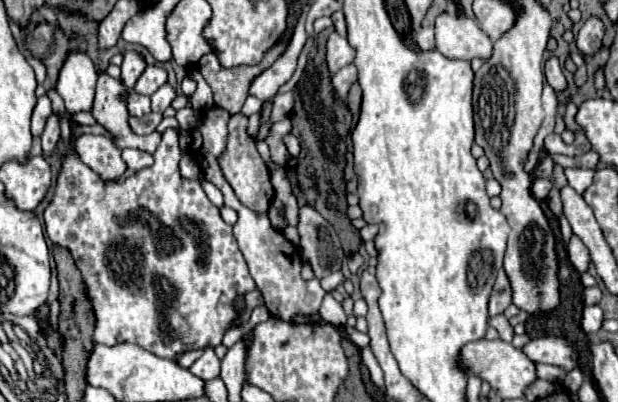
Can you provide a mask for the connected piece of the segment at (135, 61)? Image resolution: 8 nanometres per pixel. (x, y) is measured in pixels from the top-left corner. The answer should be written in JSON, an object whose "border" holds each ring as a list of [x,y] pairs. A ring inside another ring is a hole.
{"border":[[[125,52],[123,54],[123,64],[121,64],[121,82],[125,88],[133,88],[141,72],[145,70],[145,60],[137,52]]]}

